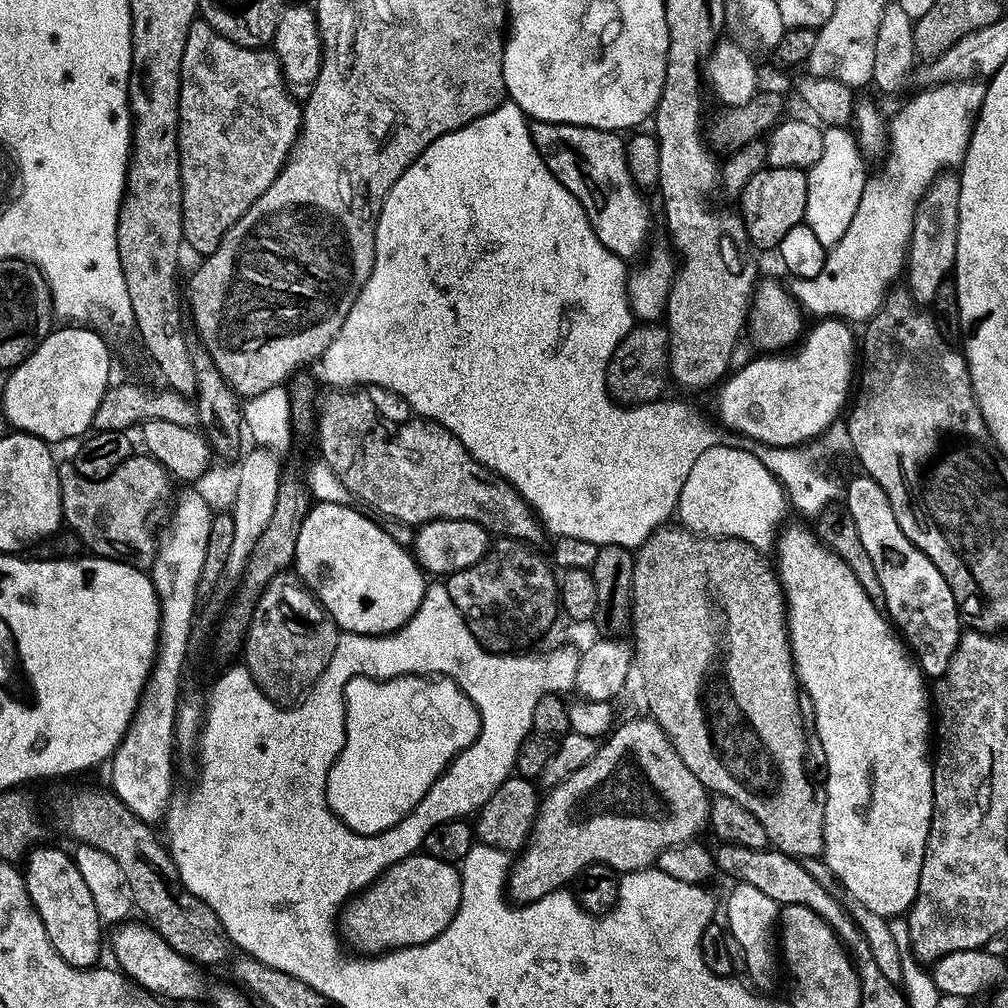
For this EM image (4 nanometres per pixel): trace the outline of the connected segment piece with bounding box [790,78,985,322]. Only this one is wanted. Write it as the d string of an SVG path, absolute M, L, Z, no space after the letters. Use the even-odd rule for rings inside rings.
M969 78L967 80L952 80L949 84L938 84L935 86L925 87L920 90L920 93L913 98L909 104L904 104L897 110L893 116L887 121L888 125L888 151L883 157L880 172L876 172L867 177L864 181L864 189L862 190L862 198L858 202L858 210L854 214L854 222L850 222L850 230L846 230L846 234L842 234L840 241L834 247L827 249L824 265L822 270L814 278L809 280L801 280L799 278L793 279L790 284L790 291L798 301L801 309L805 313L811 314L813 312L816 318L839 318L845 322L853 322L852 320L861 320L867 322L872 319L872 315L882 306L884 297L888 295L890 286L897 283L896 275L903 273L906 268L906 257L908 255L908 243L912 237L912 227L914 226L914 214L916 213L916 203L924 197L924 192L934 182L934 178L940 175L945 170L955 169L957 166L963 165L964 155L968 149L968 143L972 137L972 125L974 117L979 113L982 102L984 101L985 85L979 79Z

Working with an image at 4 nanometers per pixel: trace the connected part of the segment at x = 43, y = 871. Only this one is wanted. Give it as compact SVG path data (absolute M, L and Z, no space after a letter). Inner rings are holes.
M44 847L33 848L26 857L28 865L22 868L32 904L46 926L46 934L50 934L54 950L58 950L63 960L75 968L97 967L100 947L106 944L106 928L98 914L98 906L94 906L86 881L78 874L75 859L60 848Z

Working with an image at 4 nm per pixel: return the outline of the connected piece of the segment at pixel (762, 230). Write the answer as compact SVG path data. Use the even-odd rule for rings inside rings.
M770 168L757 170L738 193L738 211L744 220L744 229L753 249L779 249L782 238L794 230L794 226L804 223L806 214L806 194L808 193L808 174L803 168Z

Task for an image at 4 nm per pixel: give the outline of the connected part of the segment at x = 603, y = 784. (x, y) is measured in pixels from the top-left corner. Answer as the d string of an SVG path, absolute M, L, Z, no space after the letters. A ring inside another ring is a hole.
M645 718L628 720L614 728L611 729L612 737L597 747L594 758L590 758L582 770L571 772L543 797L536 827L508 874L506 892L516 904L529 904L546 894L561 891L591 864L605 864L620 874L651 868L662 850L695 841L703 828L705 831L710 793L694 774L690 774L662 726L654 719Z

